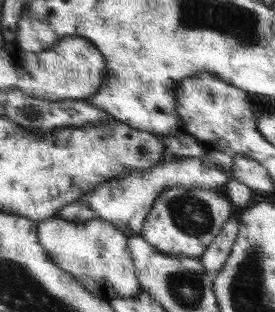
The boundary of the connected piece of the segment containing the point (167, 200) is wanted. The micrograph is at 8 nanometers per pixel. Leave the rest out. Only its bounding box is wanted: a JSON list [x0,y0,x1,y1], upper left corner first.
[143,185,232,257]

